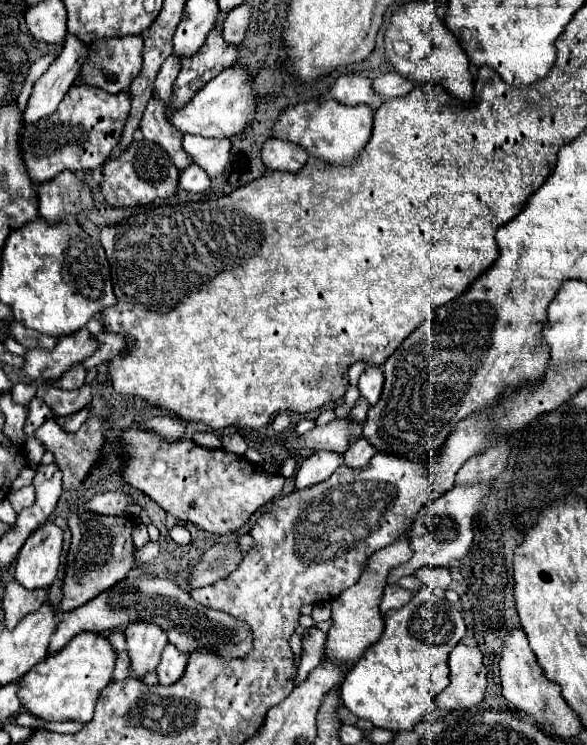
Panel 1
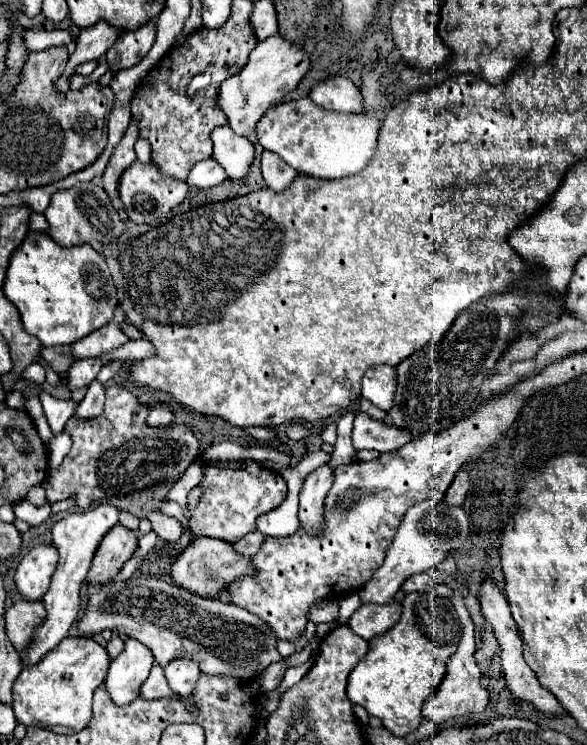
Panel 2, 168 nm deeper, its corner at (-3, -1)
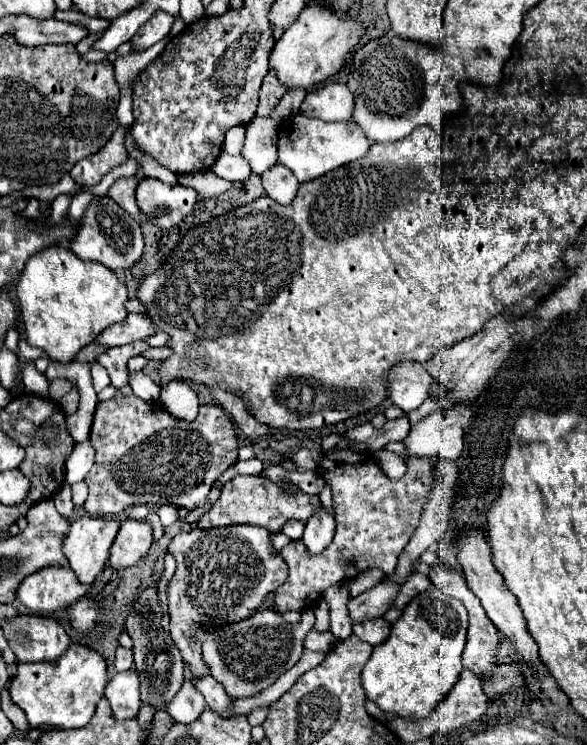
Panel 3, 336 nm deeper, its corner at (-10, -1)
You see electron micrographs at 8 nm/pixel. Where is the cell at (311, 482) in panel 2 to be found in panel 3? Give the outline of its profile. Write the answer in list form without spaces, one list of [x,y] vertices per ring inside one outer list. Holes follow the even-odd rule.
[[[323,508],[323,512],[319,512],[319,516],[311,516],[311,520],[305,524],[305,534],[303,534],[303,544],[305,550],[315,556],[321,554],[333,540],[335,534],[335,518],[329,516]]]

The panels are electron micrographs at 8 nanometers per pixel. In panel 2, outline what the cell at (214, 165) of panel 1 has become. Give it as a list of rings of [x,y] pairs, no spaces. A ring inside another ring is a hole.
[[[218,126],[210,134],[214,144],[212,158],[228,172],[230,178],[242,178],[252,160],[254,160],[254,146],[248,138],[236,136],[228,126]]]

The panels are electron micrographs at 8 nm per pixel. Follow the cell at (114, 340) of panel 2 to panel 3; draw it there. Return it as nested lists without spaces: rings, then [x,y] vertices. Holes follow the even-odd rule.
[[[139,312],[139,314],[129,314],[125,322],[105,328],[101,336],[97,338],[97,342],[101,346],[113,348],[113,346],[131,344],[135,340],[147,340],[153,334],[155,334],[155,328],[153,328],[151,318],[145,312]]]

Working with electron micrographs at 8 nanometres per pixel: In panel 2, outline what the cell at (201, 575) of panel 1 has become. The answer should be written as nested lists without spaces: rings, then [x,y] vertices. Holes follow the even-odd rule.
[[[252,532],[252,534],[246,534],[244,538],[240,538],[240,540],[234,544],[234,550],[236,550],[240,556],[252,558],[252,556],[258,552],[258,548],[260,548],[262,540],[264,540],[264,536],[262,536],[260,532]]]

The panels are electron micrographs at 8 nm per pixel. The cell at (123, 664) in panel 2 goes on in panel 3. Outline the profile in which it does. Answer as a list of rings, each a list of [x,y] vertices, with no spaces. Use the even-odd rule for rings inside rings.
[[[133,670],[119,672],[111,678],[105,688],[105,698],[111,704],[111,712],[115,720],[135,718],[141,704],[139,704],[139,678]]]

